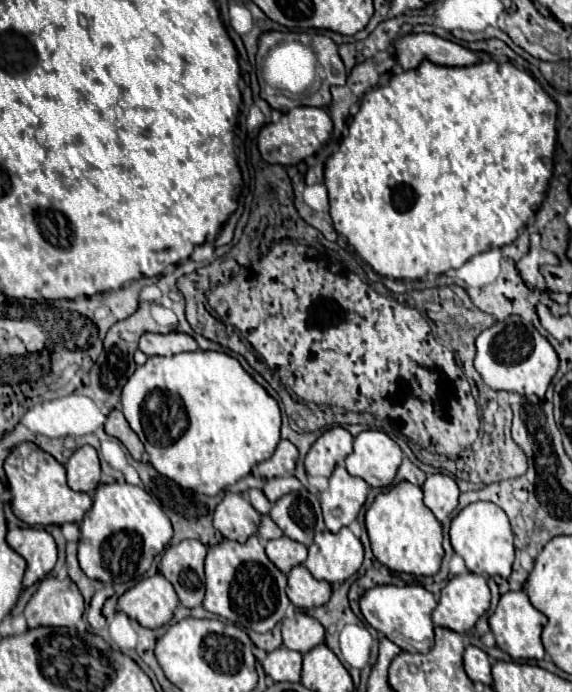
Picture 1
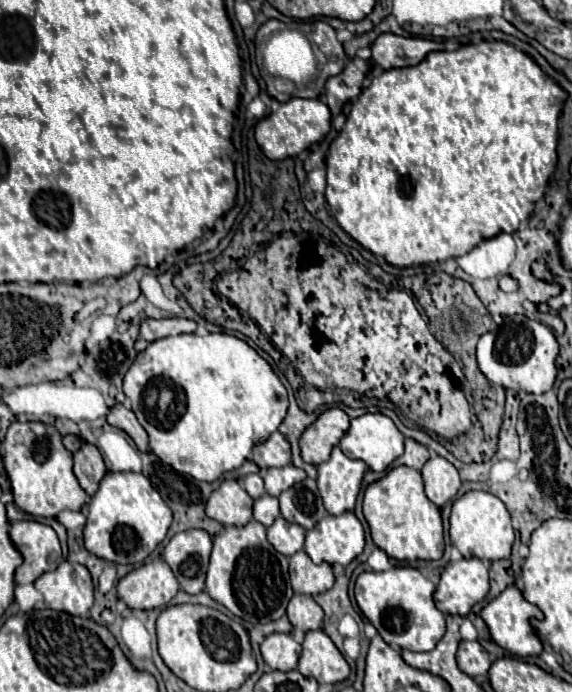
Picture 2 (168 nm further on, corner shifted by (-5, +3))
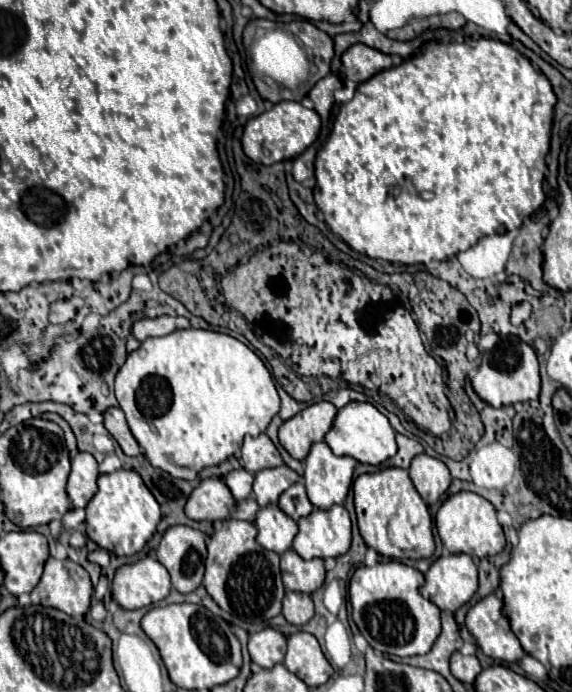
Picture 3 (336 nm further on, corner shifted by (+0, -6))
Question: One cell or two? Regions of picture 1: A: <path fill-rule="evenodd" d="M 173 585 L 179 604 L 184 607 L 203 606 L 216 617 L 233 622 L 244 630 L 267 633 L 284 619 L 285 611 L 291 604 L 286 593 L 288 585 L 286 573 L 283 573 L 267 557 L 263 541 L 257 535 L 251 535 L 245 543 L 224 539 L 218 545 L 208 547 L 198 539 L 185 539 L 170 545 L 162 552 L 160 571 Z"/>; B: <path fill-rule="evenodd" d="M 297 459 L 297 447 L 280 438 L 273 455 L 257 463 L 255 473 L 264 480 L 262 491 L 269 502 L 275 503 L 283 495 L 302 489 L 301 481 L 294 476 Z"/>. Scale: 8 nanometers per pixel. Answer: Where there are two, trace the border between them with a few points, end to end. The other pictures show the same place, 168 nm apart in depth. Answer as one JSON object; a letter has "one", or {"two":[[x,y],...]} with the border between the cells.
{"A":{"two":[[208,547],[203,559],[204,596],[202,605]]},"B":{"two":[[293,475],[273,476],[264,480]]}}

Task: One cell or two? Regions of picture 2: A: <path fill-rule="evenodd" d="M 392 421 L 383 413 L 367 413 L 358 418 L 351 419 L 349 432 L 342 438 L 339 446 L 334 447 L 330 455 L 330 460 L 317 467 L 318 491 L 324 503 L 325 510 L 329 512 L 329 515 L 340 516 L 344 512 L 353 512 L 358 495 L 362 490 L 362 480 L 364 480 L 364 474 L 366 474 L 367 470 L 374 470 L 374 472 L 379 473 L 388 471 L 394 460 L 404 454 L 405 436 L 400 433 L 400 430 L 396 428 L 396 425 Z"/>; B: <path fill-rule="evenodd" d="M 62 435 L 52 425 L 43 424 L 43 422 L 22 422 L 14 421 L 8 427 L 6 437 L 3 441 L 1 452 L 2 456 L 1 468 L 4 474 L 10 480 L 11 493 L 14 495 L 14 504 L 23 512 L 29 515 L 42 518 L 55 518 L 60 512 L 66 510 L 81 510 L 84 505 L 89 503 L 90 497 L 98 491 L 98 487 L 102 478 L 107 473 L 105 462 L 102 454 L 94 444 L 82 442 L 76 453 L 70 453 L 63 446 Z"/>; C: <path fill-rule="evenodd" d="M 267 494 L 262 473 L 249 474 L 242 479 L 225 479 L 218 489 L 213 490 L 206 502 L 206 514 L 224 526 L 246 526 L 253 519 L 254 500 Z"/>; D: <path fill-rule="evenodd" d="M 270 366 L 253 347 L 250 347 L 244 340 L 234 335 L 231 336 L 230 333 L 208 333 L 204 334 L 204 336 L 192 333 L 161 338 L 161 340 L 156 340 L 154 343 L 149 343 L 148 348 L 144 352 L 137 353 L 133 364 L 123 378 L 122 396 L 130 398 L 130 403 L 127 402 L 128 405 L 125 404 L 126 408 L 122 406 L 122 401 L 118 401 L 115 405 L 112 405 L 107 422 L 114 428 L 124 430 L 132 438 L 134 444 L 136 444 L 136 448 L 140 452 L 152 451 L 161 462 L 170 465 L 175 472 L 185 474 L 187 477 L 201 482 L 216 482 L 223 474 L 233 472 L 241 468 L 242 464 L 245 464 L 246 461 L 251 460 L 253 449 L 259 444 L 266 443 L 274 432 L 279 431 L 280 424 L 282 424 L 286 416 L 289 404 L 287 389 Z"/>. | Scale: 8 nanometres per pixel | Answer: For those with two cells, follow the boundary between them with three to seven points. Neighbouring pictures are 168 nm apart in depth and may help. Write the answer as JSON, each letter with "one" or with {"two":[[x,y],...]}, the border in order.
{"A":{"two":[[339,446],[339,449],[344,454],[352,459],[360,459],[369,469]]},"B":{"two":[[73,454],[73,475],[89,497]]},"C":{"two":[[239,480],[239,483],[253,500]]},"D":{"two":[[129,405],[147,435],[148,447],[150,449]]}}

